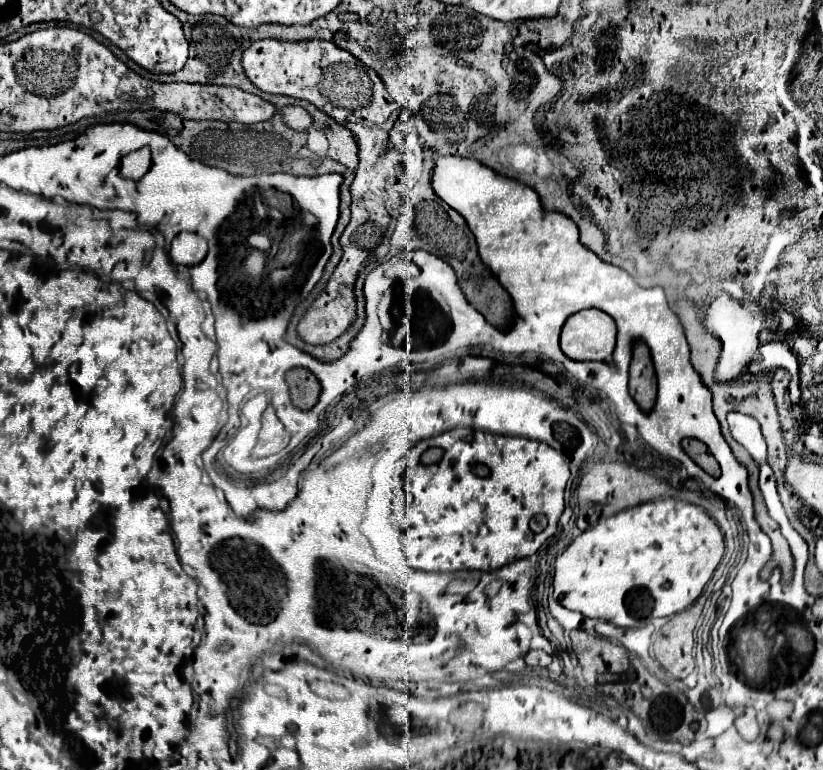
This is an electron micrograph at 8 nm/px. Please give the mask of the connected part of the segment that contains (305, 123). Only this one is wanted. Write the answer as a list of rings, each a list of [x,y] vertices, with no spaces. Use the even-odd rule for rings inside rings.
[[[286,107],[284,109],[284,119],[290,127],[302,131],[302,129],[310,129],[310,117],[304,109],[298,109],[298,107]]]

